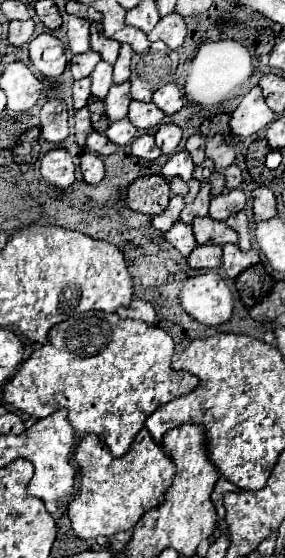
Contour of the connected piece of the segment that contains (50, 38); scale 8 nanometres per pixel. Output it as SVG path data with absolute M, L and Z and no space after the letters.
M50 32L38 34L30 42L30 60L44 76L60 76L66 68L64 44Z

